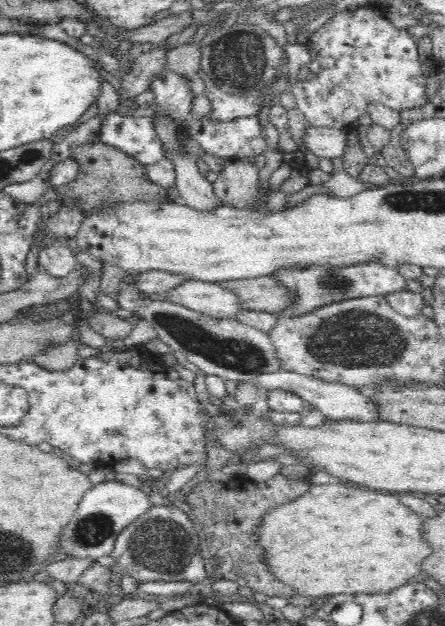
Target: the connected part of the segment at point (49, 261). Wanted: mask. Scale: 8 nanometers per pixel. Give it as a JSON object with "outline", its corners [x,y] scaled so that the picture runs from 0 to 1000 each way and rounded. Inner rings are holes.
{"outline":[[[137,380],[94,398],[88,404],[90,425],[121,442],[148,442],[175,425],[166,399],[162,399],[162,383]]]}

